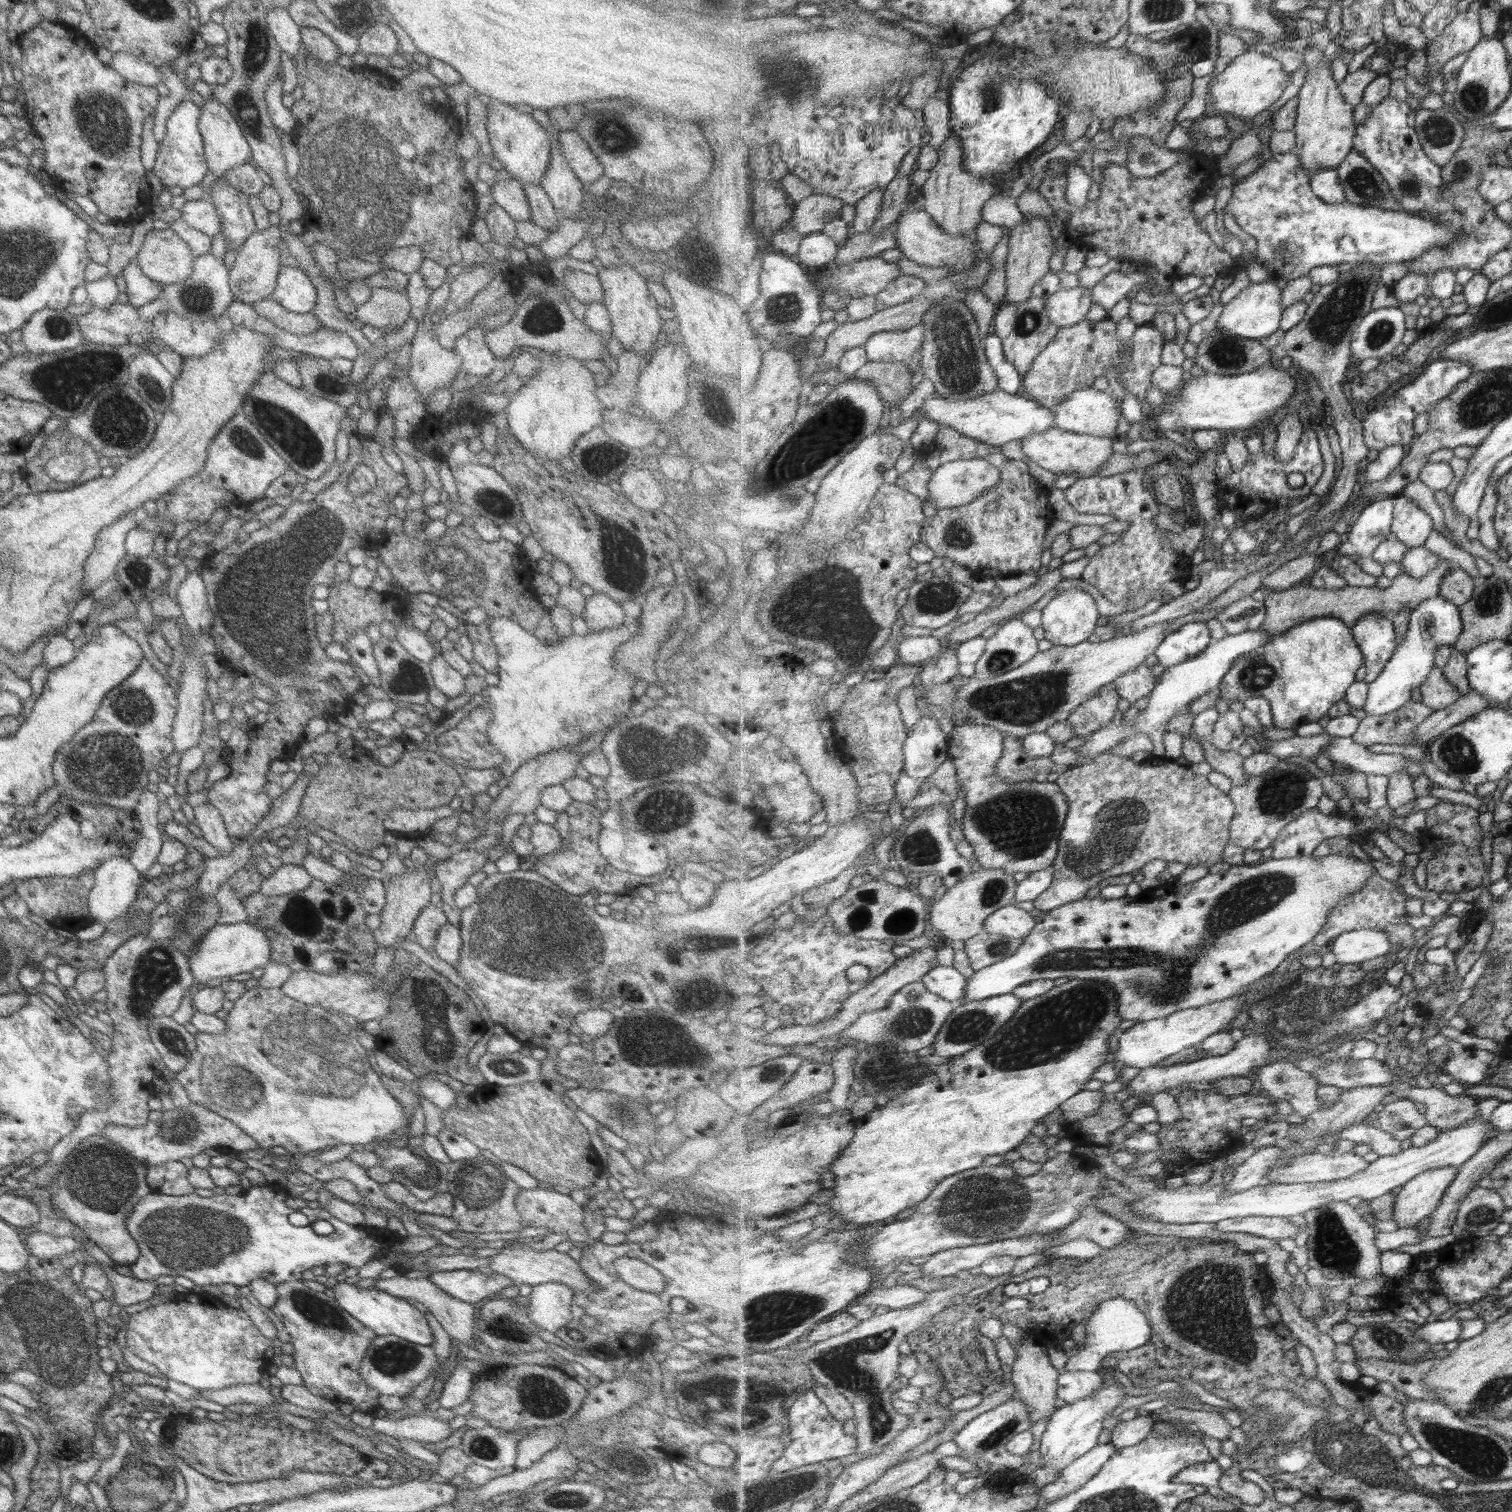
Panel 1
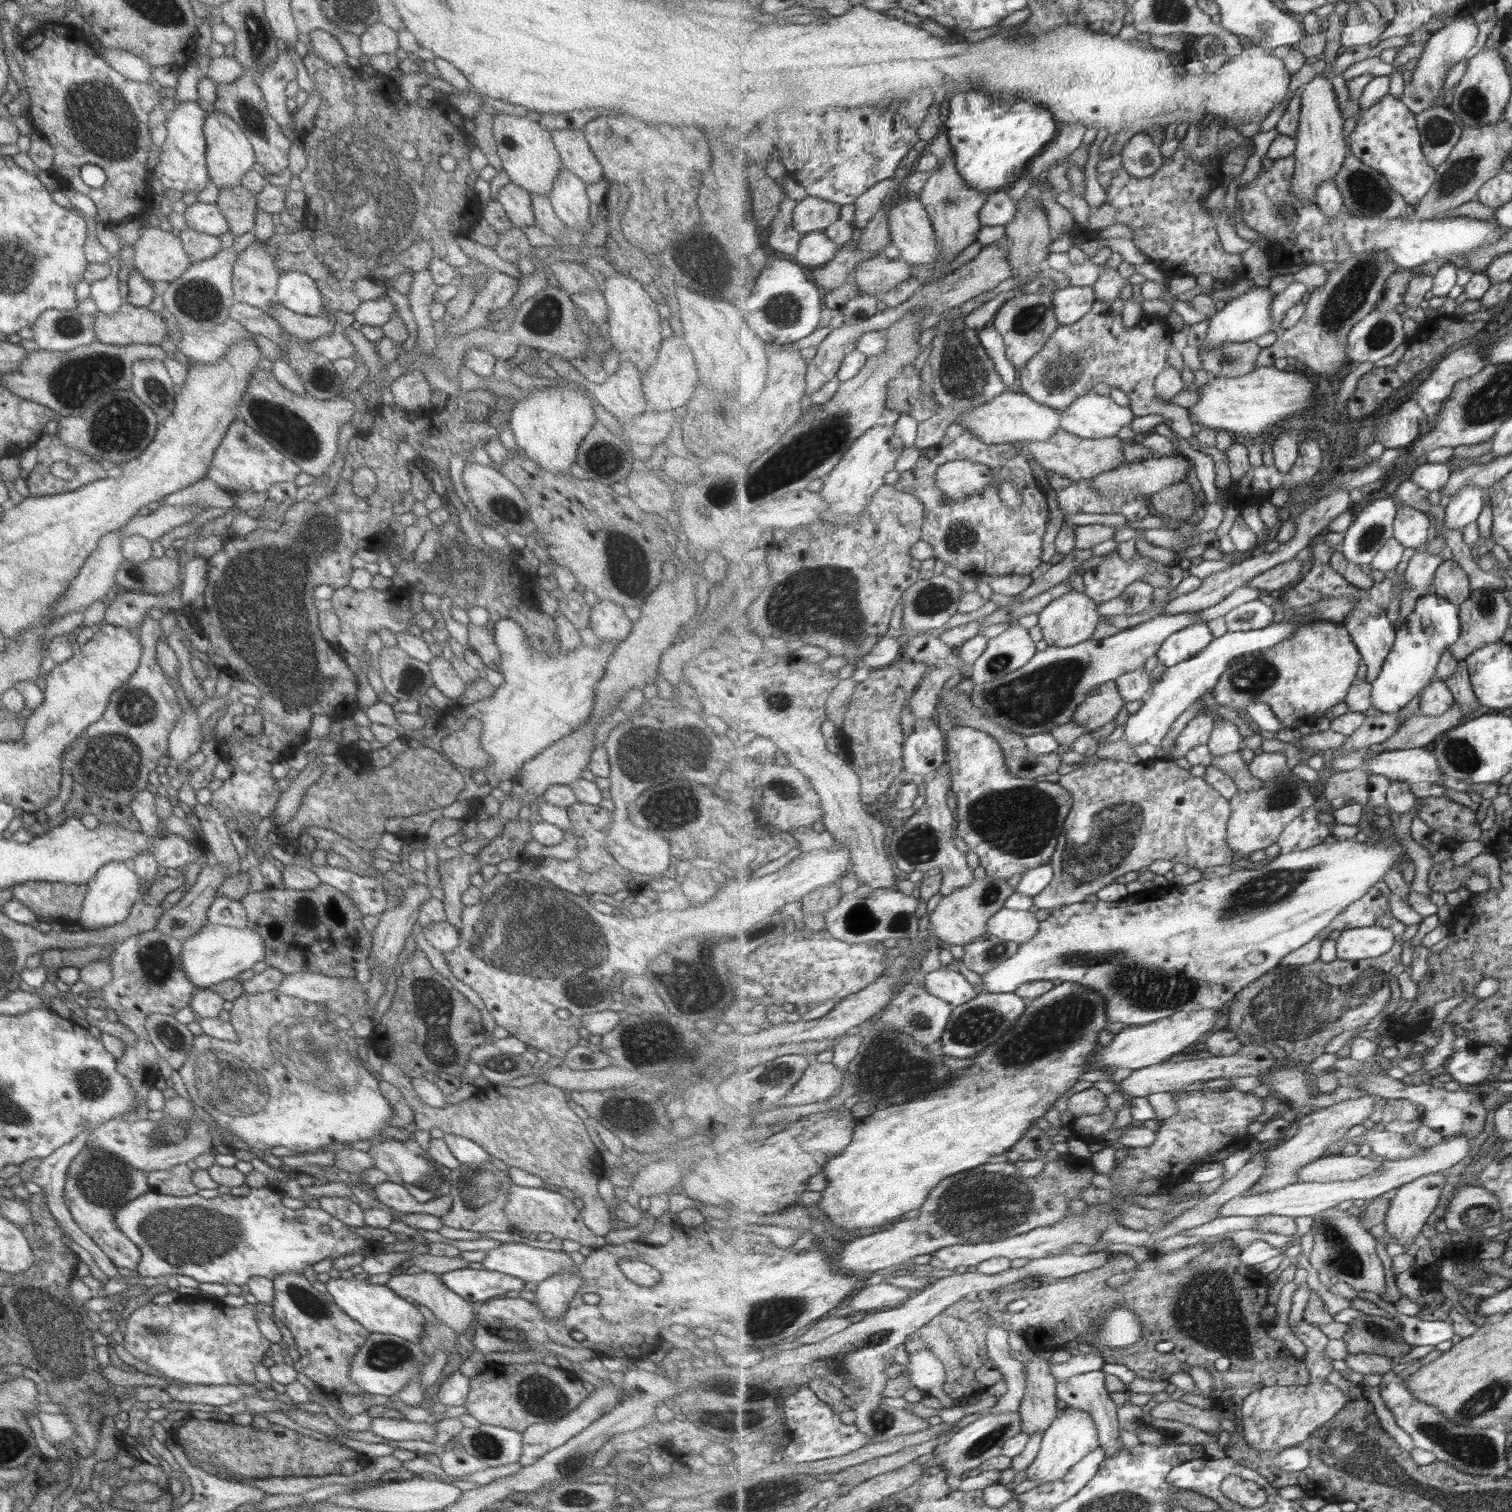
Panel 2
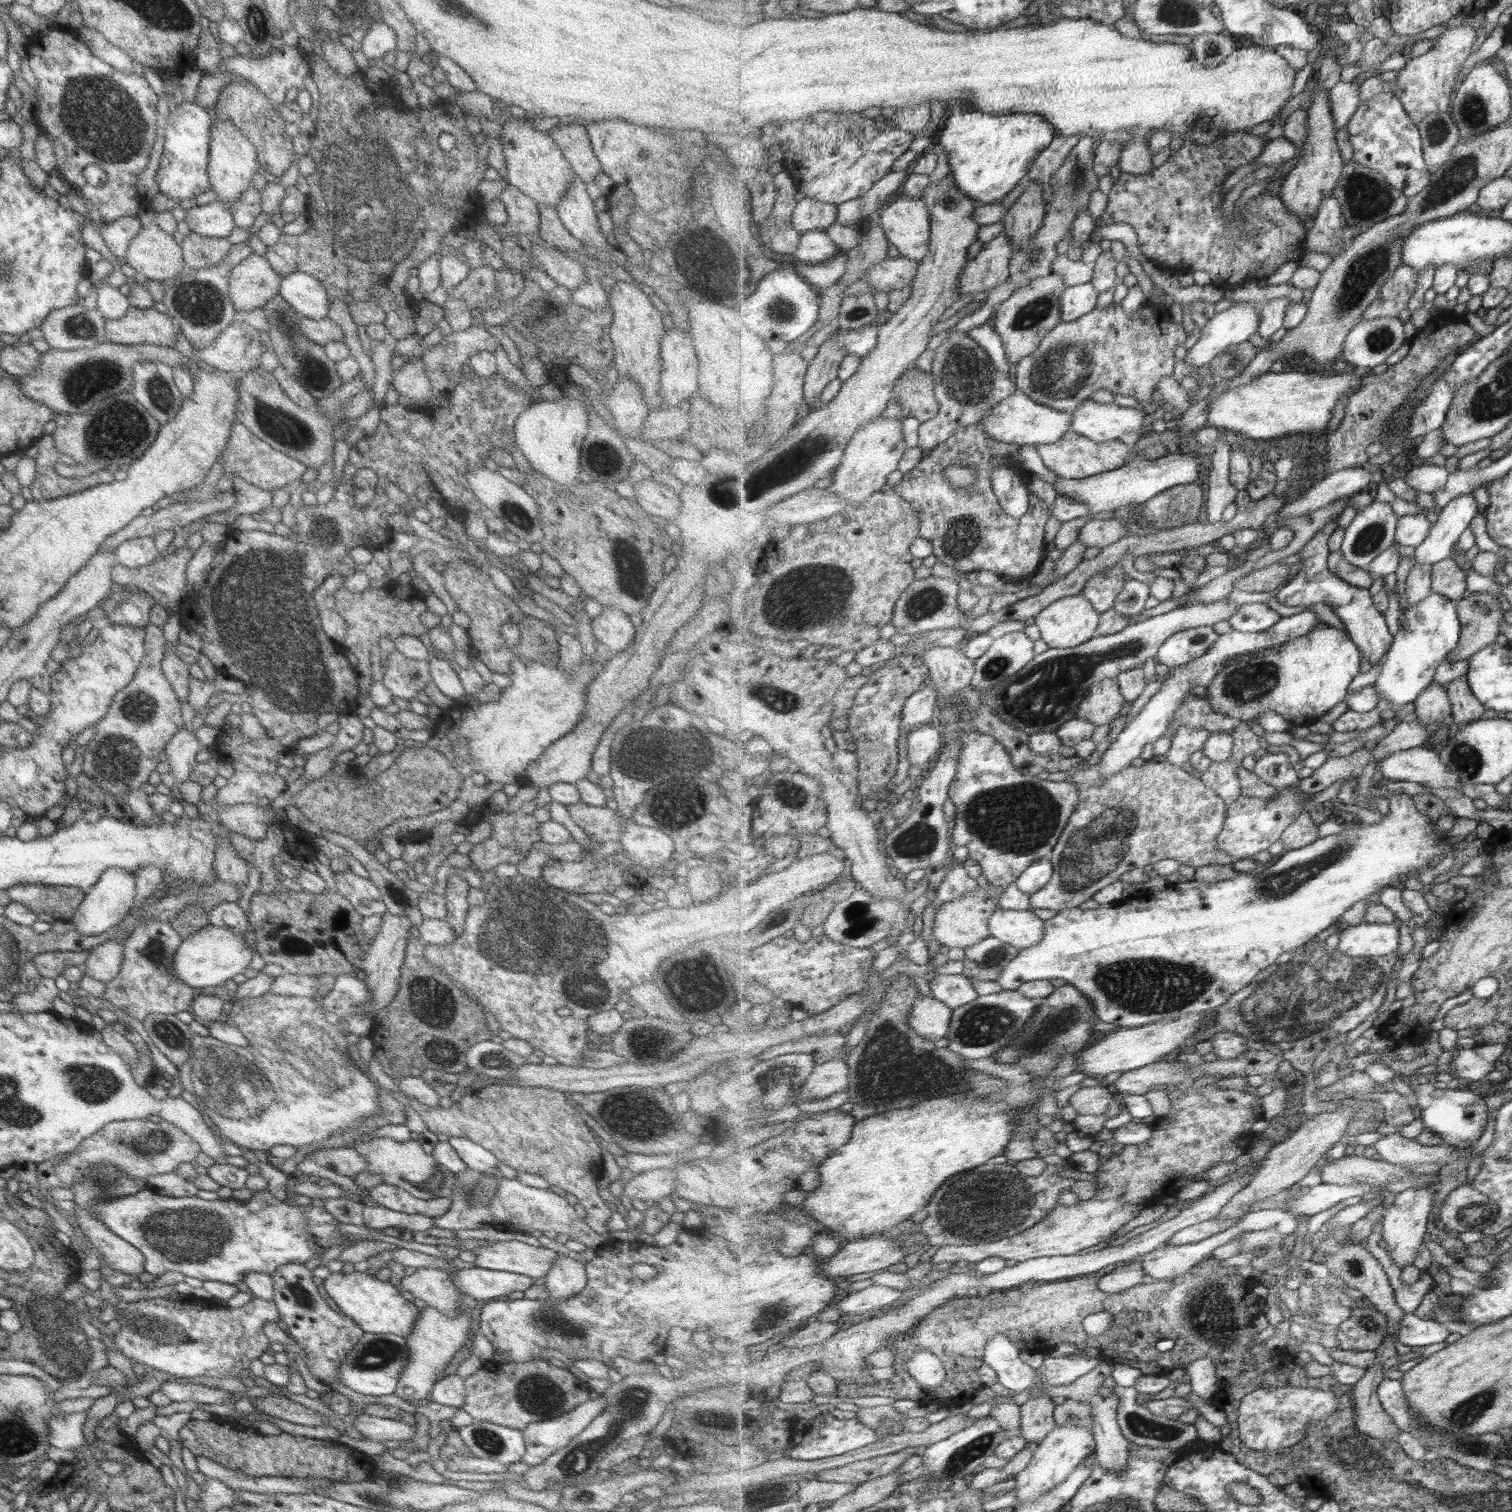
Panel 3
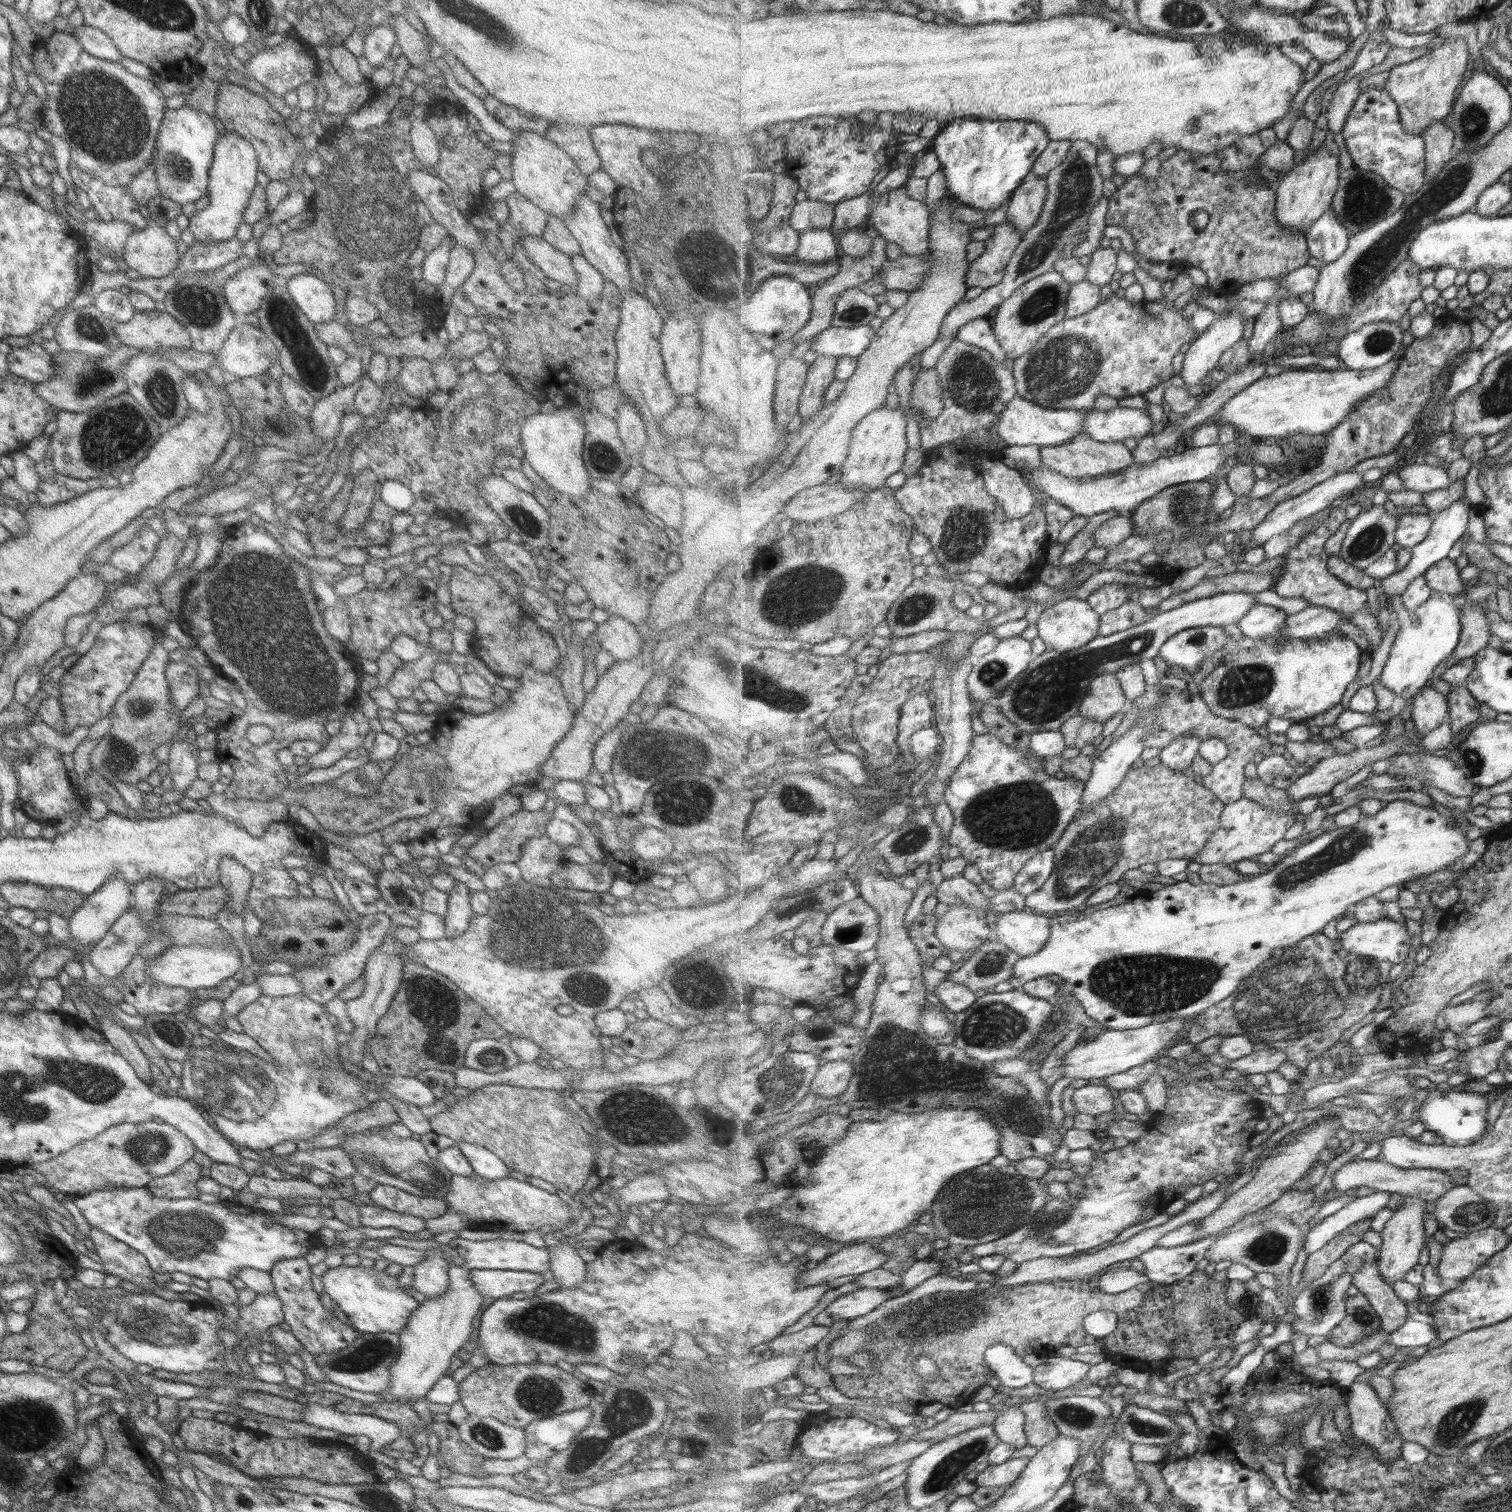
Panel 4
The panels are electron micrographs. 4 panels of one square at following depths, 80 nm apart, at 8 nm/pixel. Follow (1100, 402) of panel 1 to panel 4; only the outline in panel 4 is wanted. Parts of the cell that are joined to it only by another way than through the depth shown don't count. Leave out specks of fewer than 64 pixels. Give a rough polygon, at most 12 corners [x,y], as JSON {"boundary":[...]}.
{"boundary":[[1117,406],[1089,414],[1085,431],[1098,442],[1141,441],[1164,430],[1145,410]]}

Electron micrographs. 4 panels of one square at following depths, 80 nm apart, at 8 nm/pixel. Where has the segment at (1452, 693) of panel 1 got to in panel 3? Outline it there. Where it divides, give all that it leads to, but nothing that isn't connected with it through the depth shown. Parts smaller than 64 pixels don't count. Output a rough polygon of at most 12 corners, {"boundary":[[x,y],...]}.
{"boundary":[[1433,682],[1414,701],[1414,717],[1431,726],[1448,720],[1446,685]]}

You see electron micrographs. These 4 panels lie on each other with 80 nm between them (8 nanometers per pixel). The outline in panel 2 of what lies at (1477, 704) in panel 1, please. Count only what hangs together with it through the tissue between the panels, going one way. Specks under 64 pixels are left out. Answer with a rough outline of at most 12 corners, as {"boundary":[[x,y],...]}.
{"boundary":[[1456,703],[1445,714],[1413,715],[1380,745],[1384,752],[1432,746],[1469,720]]}

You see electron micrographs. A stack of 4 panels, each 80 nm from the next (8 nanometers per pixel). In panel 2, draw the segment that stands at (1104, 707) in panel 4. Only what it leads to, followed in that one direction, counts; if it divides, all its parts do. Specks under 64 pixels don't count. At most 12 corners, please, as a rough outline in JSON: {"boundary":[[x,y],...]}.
{"boundary":[[1116,681],[1093,688],[1074,720],[1091,732],[1125,703]]}

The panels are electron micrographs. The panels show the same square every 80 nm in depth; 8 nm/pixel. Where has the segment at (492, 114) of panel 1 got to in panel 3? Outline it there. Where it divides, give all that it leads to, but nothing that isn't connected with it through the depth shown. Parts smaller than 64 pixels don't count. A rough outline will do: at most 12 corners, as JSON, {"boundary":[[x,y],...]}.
{"boundary":[[511,117],[508,186],[555,209],[577,179],[547,133]]}

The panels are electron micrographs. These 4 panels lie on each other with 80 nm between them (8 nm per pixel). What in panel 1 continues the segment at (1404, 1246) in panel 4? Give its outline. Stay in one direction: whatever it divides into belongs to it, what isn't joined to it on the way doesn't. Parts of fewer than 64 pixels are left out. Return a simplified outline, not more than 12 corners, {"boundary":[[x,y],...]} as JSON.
{"boundary":[[1431,1169],[1405,1183],[1394,1204],[1398,1228],[1430,1217],[1459,1172]]}

